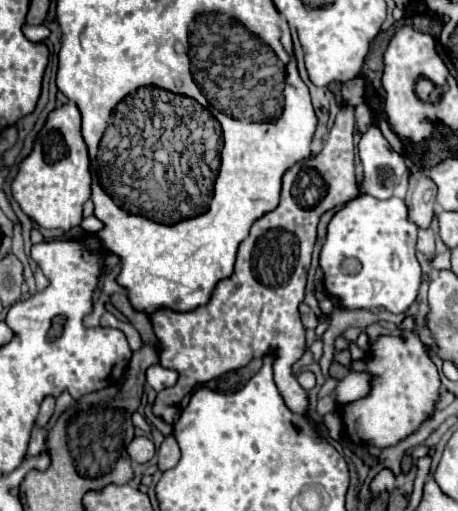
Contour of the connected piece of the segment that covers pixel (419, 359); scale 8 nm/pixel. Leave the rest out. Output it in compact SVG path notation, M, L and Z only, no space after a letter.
M405 318L399 326L405 338L381 336L371 346L371 358L367 362L353 362L353 370L371 372L373 388L367 398L357 400L343 410L343 438L351 442L369 442L373 446L395 446L399 440L415 432L435 408L439 398L439 372L427 356L427 348L421 344L419 336L411 330L413 318Z

